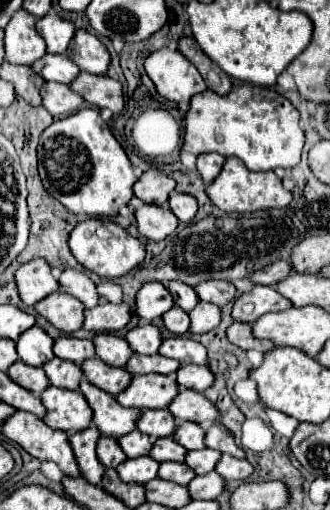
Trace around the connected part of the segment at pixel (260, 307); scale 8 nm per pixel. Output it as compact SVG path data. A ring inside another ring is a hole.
M256 284L250 294L242 294L240 298L236 298L232 318L236 322L252 324L266 312L278 312L286 308L292 308L290 300L282 298L282 294L278 294L276 288Z

